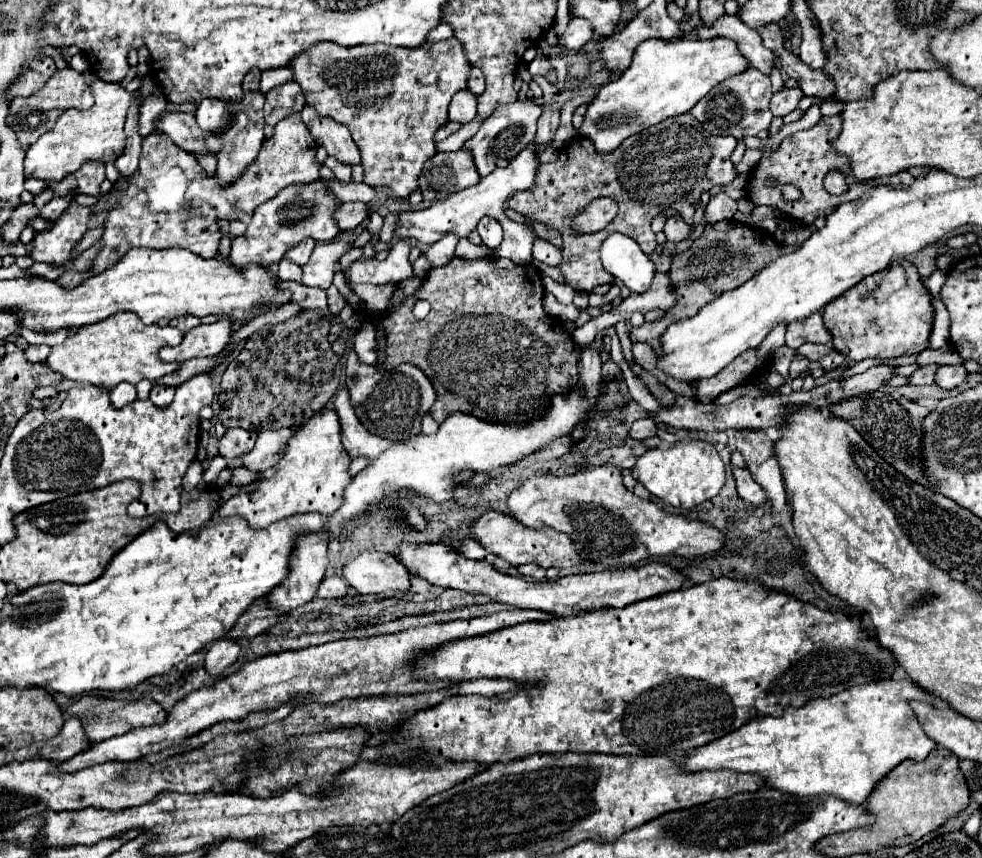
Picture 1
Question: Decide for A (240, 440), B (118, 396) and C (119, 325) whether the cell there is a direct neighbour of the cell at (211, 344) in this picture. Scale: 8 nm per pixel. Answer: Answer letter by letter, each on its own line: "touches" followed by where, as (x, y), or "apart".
A: apart
B: apart
C: touches (170, 346)

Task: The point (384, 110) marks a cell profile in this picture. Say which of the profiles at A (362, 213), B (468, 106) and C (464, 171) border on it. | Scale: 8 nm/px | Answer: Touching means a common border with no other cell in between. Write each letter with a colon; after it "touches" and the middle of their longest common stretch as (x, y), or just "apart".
A: apart
B: touches (450, 102)
C: touches (425, 162)

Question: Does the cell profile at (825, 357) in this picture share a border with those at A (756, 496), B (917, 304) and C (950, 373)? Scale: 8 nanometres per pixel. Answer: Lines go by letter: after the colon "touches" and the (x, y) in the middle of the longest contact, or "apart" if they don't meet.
A: apart
B: touches (838, 350)
C: apart

